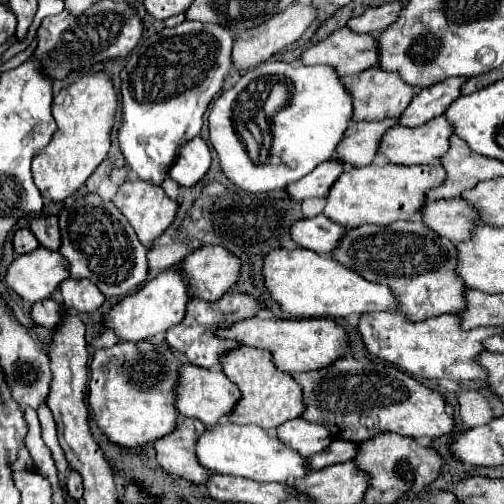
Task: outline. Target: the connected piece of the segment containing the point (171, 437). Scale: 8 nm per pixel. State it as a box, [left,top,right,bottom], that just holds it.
[154,418,208,484]

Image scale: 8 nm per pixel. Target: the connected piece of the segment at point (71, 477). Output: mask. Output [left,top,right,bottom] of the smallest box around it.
[68,472,82,500]

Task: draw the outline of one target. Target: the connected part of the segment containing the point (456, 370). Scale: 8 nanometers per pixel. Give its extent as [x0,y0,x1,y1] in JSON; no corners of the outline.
[356,312,502,380]

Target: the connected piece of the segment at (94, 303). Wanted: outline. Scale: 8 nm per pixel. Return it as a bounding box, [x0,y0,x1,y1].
[60,278,104,312]

